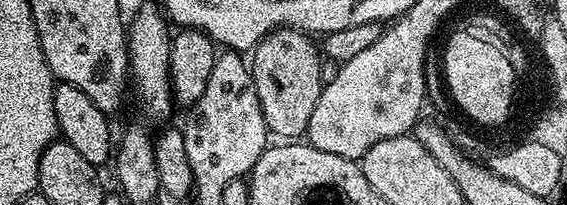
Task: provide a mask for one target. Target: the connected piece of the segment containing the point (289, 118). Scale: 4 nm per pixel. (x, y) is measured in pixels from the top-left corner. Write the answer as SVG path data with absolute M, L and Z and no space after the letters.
M281 27L268 33L250 55L252 82L269 132L282 139L296 139L307 132L310 115L322 93L321 56L303 30Z

